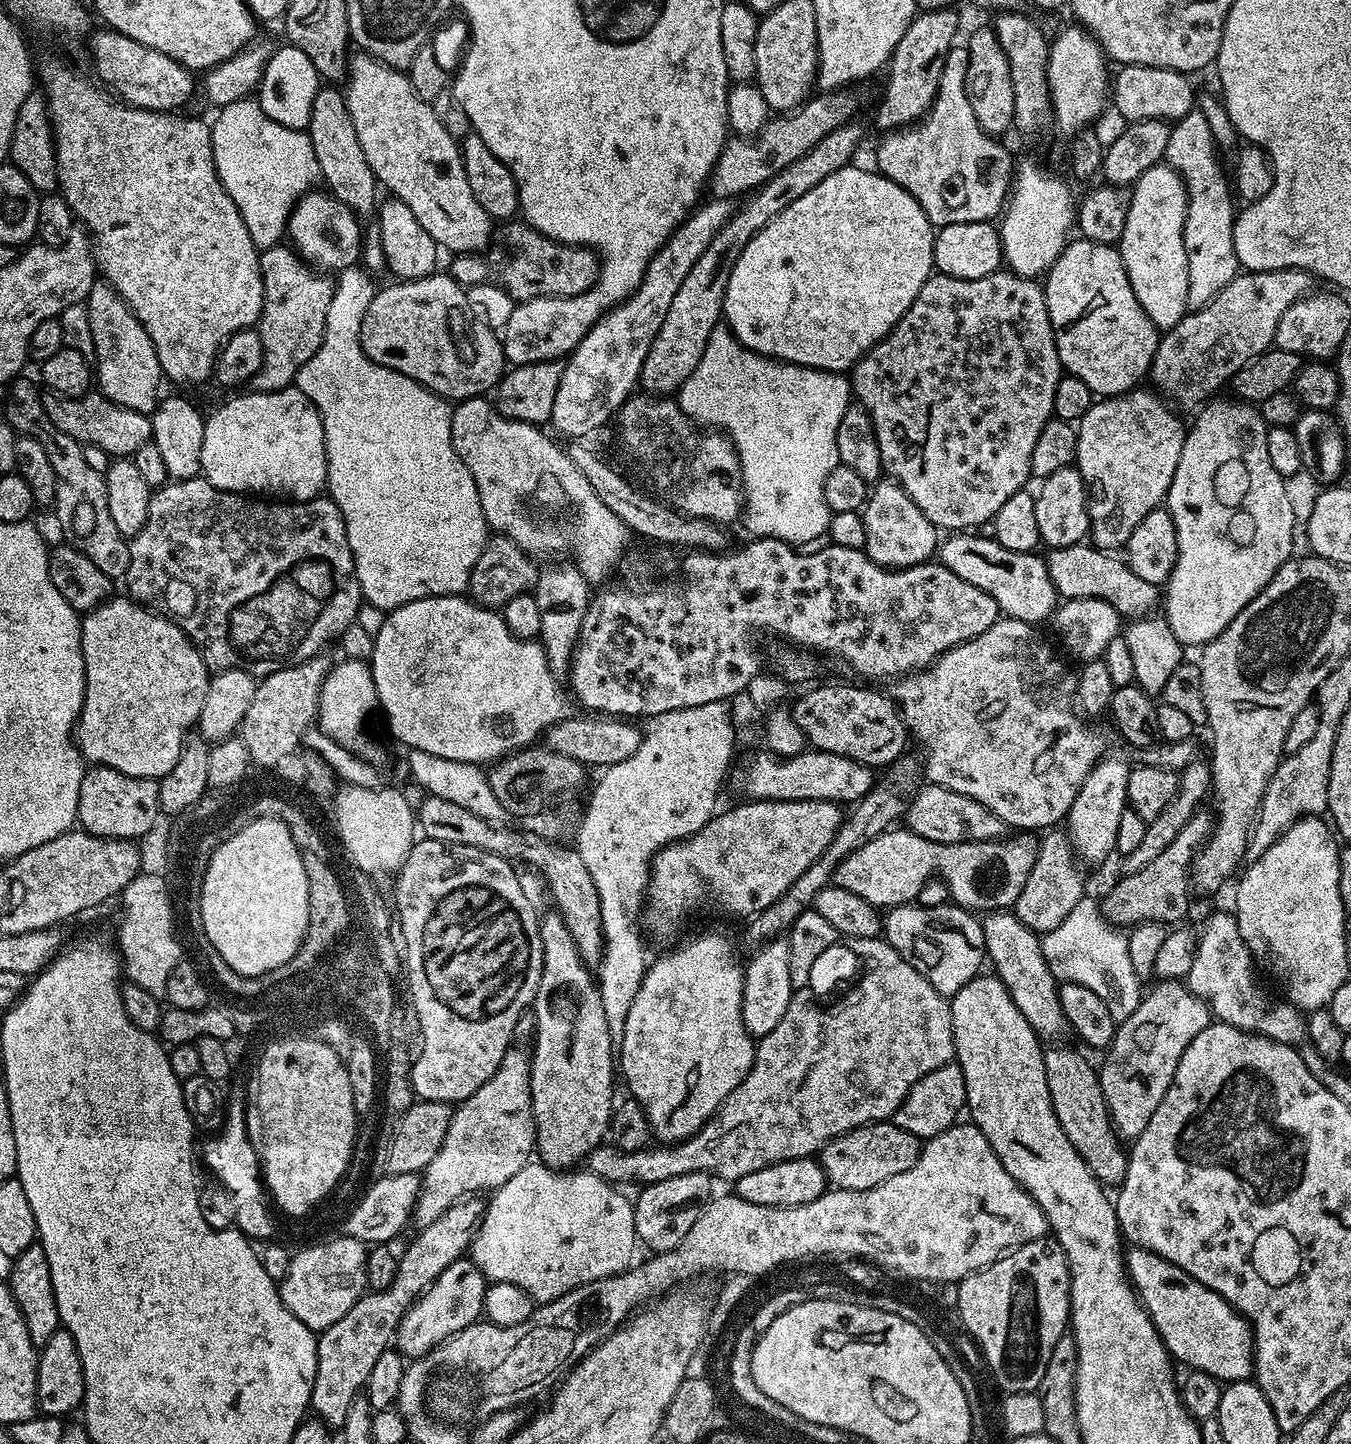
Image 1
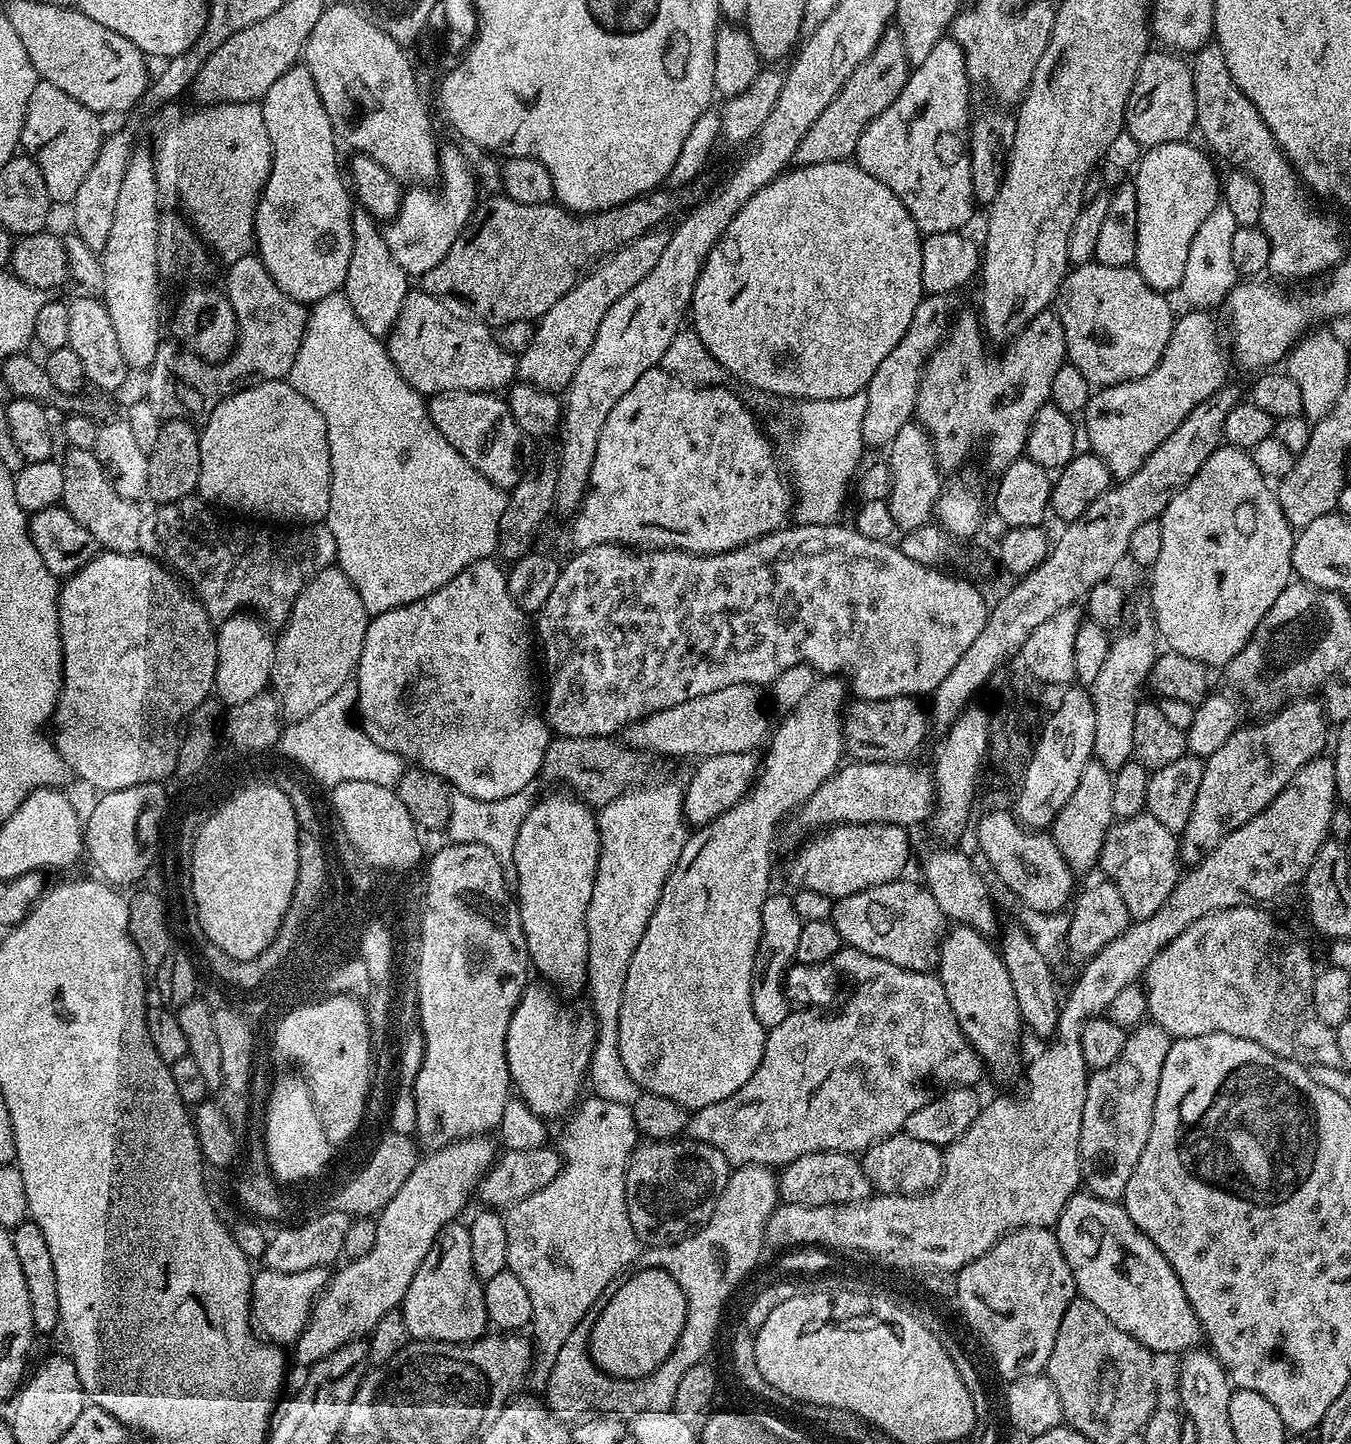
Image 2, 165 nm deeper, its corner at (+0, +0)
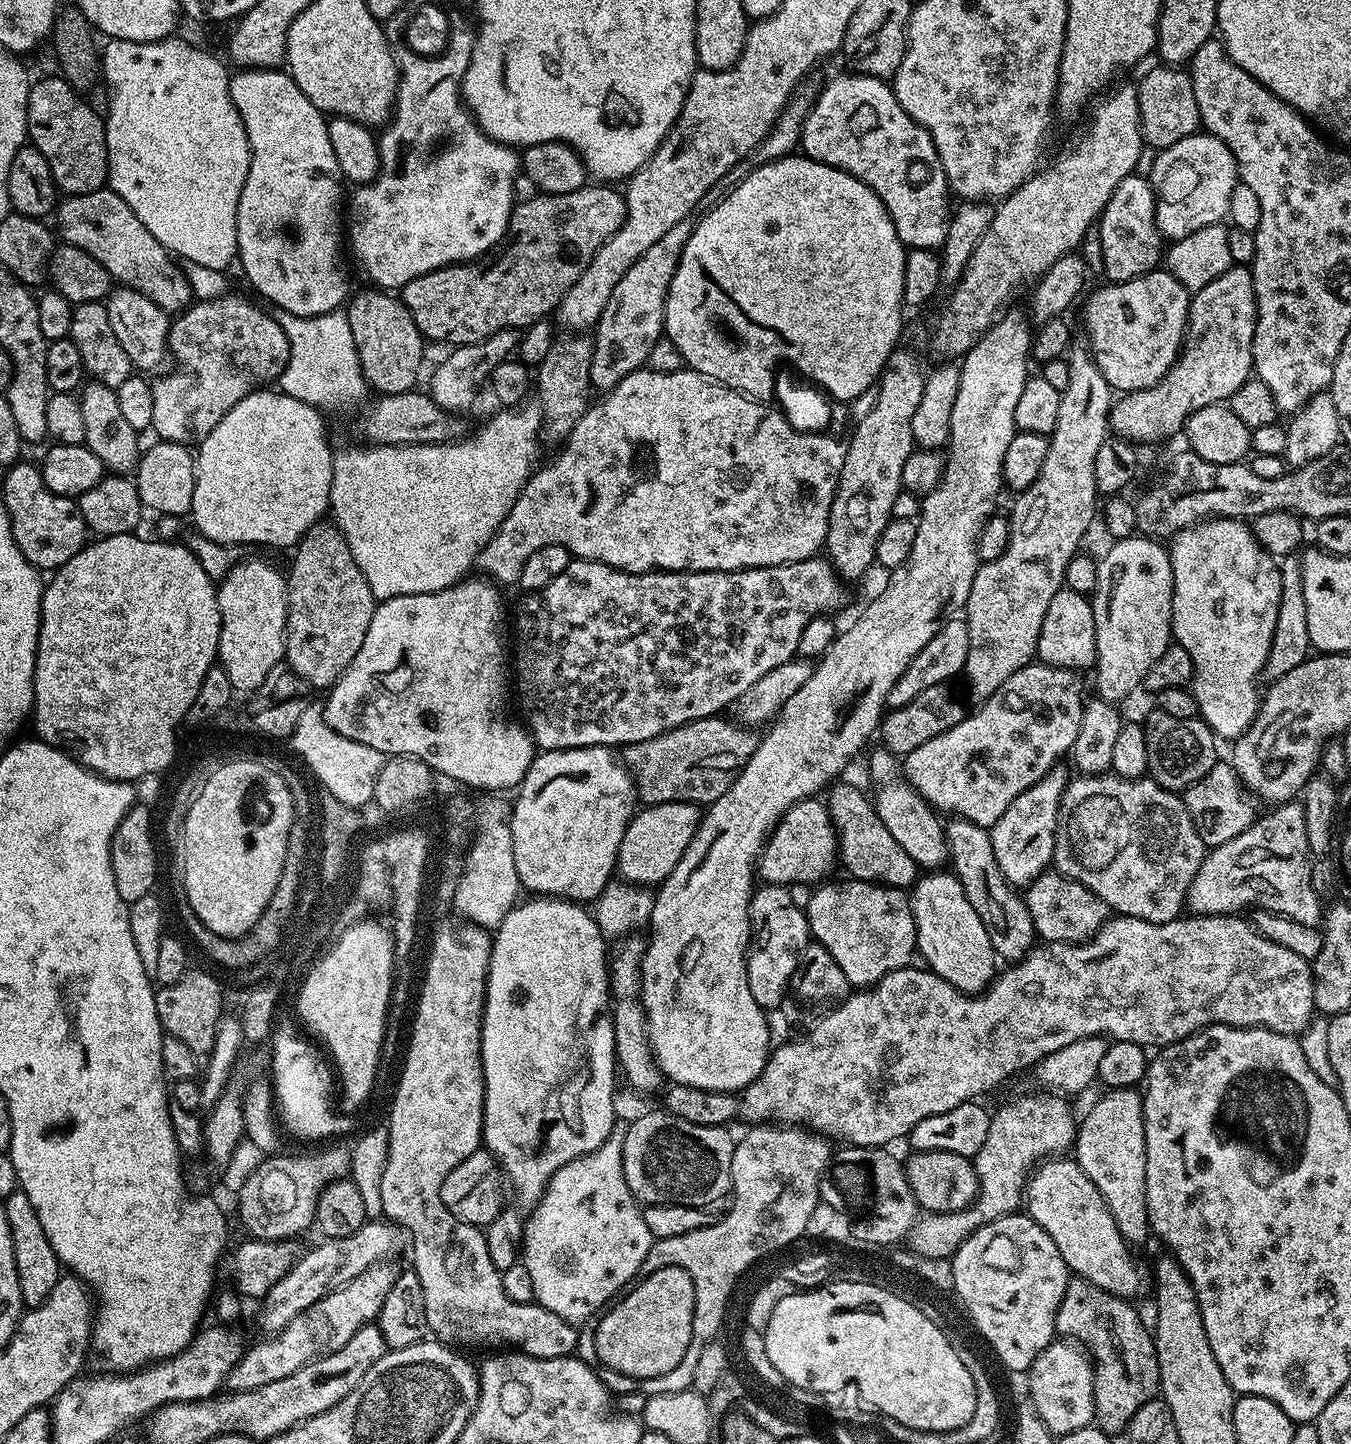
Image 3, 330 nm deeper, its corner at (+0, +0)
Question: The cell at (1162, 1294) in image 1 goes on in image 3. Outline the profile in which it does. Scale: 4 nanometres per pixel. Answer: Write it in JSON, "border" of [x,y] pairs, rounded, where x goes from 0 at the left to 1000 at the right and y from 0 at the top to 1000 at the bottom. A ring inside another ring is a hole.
{"border":[[[776,802],[765,811],[759,823],[759,839],[777,855],[791,882],[810,888],[810,891],[816,891],[816,893],[825,898],[841,899],[838,898],[846,893],[847,881],[835,868],[836,863],[830,857],[825,841],[822,841],[816,827],[796,803]]]}

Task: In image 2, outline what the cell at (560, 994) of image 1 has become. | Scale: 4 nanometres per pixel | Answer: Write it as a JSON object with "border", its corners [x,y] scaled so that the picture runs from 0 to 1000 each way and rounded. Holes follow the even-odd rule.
{"border":[[[412,548],[396,555],[380,583],[380,623],[385,627],[391,664],[415,688],[430,686],[435,677],[434,630],[444,593],[442,563],[426,551],[420,551]]]}

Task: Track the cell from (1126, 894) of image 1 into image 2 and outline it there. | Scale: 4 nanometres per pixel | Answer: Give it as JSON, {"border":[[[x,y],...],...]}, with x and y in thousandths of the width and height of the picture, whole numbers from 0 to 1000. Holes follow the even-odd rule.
{"border":[[[960,483],[954,485],[947,493],[942,493],[936,495],[930,501],[927,501],[925,504],[922,503],[916,503],[913,508],[910,508],[910,511],[907,511],[907,514],[905,516],[905,519],[899,519],[899,522],[896,522],[891,526],[891,535],[890,536],[890,544],[887,544],[887,553],[884,553],[884,561],[881,561],[881,569],[878,569],[876,575],[873,580],[873,582],[873,595],[877,599],[885,600],[891,595],[892,592],[897,590],[902,586],[902,583],[905,583],[905,580],[907,580],[913,575],[919,573],[922,569],[925,569],[934,561],[937,561],[940,558],[940,555],[943,555],[943,553],[946,553],[946,550],[949,550],[949,547],[958,539],[958,536],[961,536],[961,533],[964,533],[964,530],[967,530],[967,528],[970,528],[973,524],[978,523],[981,520],[980,517],[984,517],[984,510],[983,512],[984,499],[980,495],[980,488],[974,483]]]}

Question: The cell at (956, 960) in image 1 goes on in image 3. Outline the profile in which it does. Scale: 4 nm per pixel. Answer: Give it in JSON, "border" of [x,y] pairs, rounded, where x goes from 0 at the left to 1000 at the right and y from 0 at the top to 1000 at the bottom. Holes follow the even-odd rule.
{"border":[[[624,609],[620,612],[608,611],[602,617],[597,630],[598,645],[603,653],[614,658],[617,666],[623,669],[628,682],[645,683],[656,675],[673,670],[672,664],[678,659],[678,639],[674,620],[668,615]]]}

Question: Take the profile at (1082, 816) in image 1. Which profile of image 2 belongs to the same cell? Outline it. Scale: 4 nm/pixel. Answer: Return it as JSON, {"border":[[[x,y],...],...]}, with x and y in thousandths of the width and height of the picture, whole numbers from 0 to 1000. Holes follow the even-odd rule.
{"border":[[[852,429],[844,429],[836,438],[830,437],[822,447],[822,453],[819,454],[819,459],[813,466],[813,470],[807,475],[808,485],[810,486],[810,526],[811,528],[819,530],[821,533],[830,532],[839,526],[839,521],[839,494],[841,488],[845,487],[844,476],[846,477],[850,473],[850,467],[854,461],[857,454],[857,438],[855,431]]]}

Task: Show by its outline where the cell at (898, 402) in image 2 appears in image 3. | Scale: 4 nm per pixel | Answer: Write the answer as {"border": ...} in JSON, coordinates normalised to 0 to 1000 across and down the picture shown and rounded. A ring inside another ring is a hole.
{"border":[[[832,58],[830,61],[825,61],[815,66],[808,73],[808,81],[806,82],[805,87],[800,90],[799,95],[776,117],[774,116],[768,118],[756,130],[742,136],[736,142],[733,157],[730,162],[727,162],[727,168],[721,170],[721,176],[718,176],[714,189],[702,202],[705,202],[702,204],[702,208],[690,227],[690,241],[696,248],[713,247],[714,244],[717,244],[725,236],[727,231],[730,231],[737,224],[742,215],[747,213],[746,207],[760,194],[766,195],[772,191],[774,187],[777,187],[777,184],[780,184],[783,179],[799,172],[805,157],[808,155],[809,157],[813,153],[814,148],[817,146],[819,140],[822,140],[822,134],[825,134],[828,126],[840,120],[843,105],[848,101],[847,93],[844,91],[842,59]]]}

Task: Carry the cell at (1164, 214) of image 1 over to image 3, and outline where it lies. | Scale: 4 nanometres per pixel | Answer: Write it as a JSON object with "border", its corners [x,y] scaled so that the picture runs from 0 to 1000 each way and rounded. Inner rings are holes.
{"border":[[[893,93],[879,94],[875,98],[869,98],[869,101],[858,103],[851,124],[856,135],[856,156],[859,164],[865,166],[865,163],[868,168],[896,155],[904,154],[909,149],[910,134],[913,134],[913,129],[916,127],[915,113],[910,104],[902,96]]]}

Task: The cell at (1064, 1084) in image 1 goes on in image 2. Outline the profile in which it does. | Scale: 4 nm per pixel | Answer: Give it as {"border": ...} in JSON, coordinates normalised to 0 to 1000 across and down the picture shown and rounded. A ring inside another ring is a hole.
{"border":[[[749,639],[749,641],[741,645],[739,659],[745,672],[748,675],[748,683],[751,683],[751,691],[754,691],[754,699],[759,713],[768,715],[772,719],[778,719],[782,717],[782,711],[785,707],[785,690],[782,690],[782,679],[779,677],[779,670],[776,663],[765,655],[762,647],[756,643],[754,639]]]}

